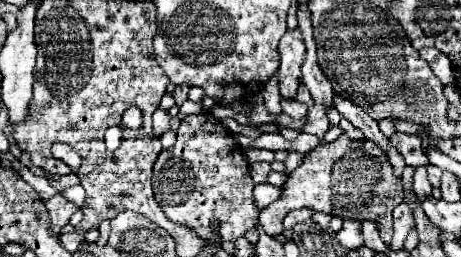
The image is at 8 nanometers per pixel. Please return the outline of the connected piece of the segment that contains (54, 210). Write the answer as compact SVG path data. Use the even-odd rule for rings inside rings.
M60 194L48 198L44 204L50 214L50 232L54 232L54 234L60 234L60 230L68 224L70 216L78 210L78 206L74 206L66 198L62 198Z

